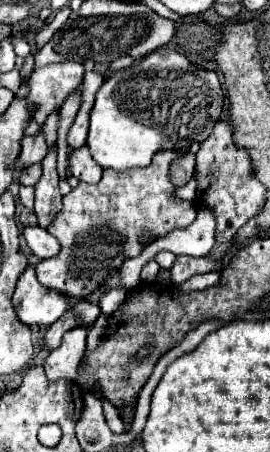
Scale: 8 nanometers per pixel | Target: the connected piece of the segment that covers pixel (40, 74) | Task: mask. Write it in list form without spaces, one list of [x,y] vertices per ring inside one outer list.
[[[75,61],[35,69],[35,73],[29,79],[27,99],[39,105],[39,109],[33,115],[33,119],[39,125],[43,125],[53,111],[59,111],[67,97],[73,91],[77,91],[77,87],[83,81],[83,73],[83,65]]]

